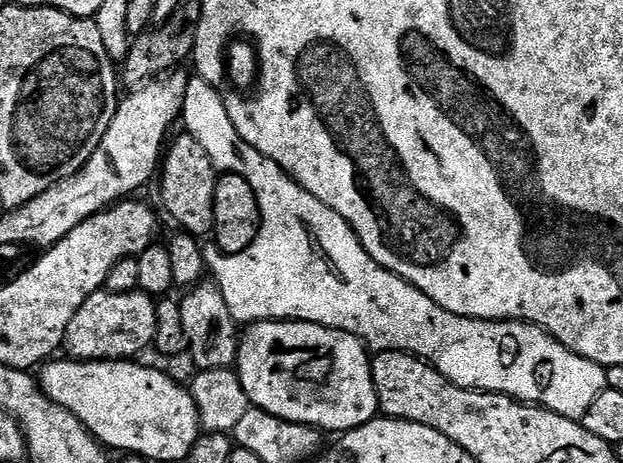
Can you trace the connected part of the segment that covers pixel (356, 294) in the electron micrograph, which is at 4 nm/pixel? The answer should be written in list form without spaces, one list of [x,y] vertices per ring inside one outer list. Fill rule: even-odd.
[[[196,77],[190,78],[187,93],[183,97],[180,122],[185,123],[184,130],[187,134],[195,137],[199,141],[199,145],[203,145],[203,150],[207,153],[207,157],[211,157],[211,165],[217,172],[232,173],[243,177],[243,181],[247,181],[247,185],[251,185],[257,198],[261,224],[255,241],[251,241],[251,245],[247,249],[243,249],[243,253],[235,253],[234,255],[224,255],[222,251],[216,249],[205,251],[205,266],[208,274],[211,276],[212,282],[223,293],[223,301],[227,301],[227,309],[231,309],[231,317],[237,320],[238,324],[252,325],[258,321],[300,321],[302,323],[318,323],[324,327],[334,327],[340,331],[356,335],[366,348],[372,349],[374,352],[408,351],[409,354],[417,356],[418,359],[424,359],[443,377],[447,377],[460,387],[468,387],[478,391],[494,391],[496,395],[510,395],[512,399],[518,399],[521,403],[532,403],[538,407],[546,407],[549,411],[578,421],[585,416],[587,409],[591,409],[595,397],[599,397],[599,393],[603,393],[607,389],[604,367],[600,367],[598,363],[587,357],[579,357],[574,351],[563,346],[558,339],[554,339],[548,331],[544,331],[542,327],[534,327],[533,324],[524,321],[494,321],[459,317],[455,313],[435,305],[435,301],[431,301],[431,297],[427,297],[419,289],[415,289],[406,279],[400,279],[398,275],[392,275],[387,268],[379,266],[367,253],[367,249],[363,249],[363,245],[351,229],[351,225],[347,225],[347,221],[343,221],[343,217],[339,217],[339,213],[335,213],[335,209],[323,205],[323,201],[319,201],[311,193],[307,193],[307,189],[299,186],[287,172],[277,168],[274,163],[269,162],[267,157],[263,157],[263,153],[259,153],[259,149],[247,145],[247,141],[243,141],[243,137],[239,137],[235,125],[231,125],[231,117],[227,117],[225,95],[207,81]]]

